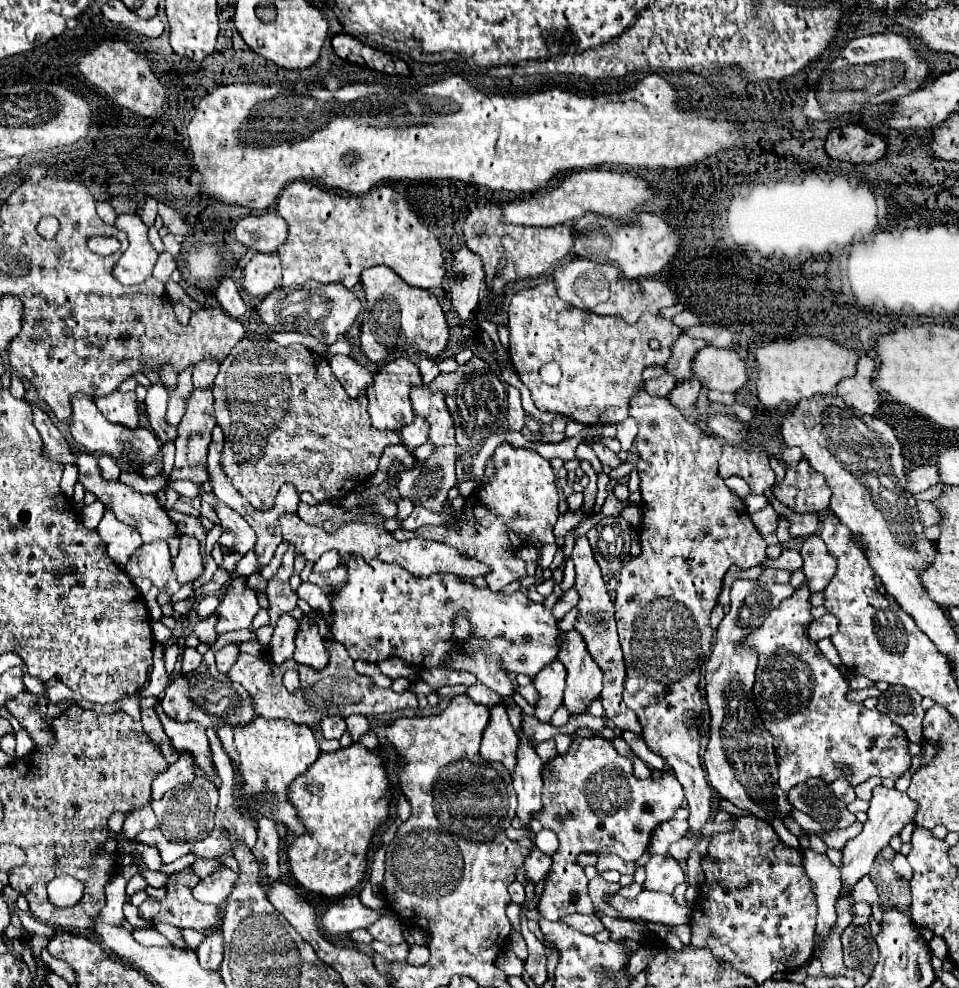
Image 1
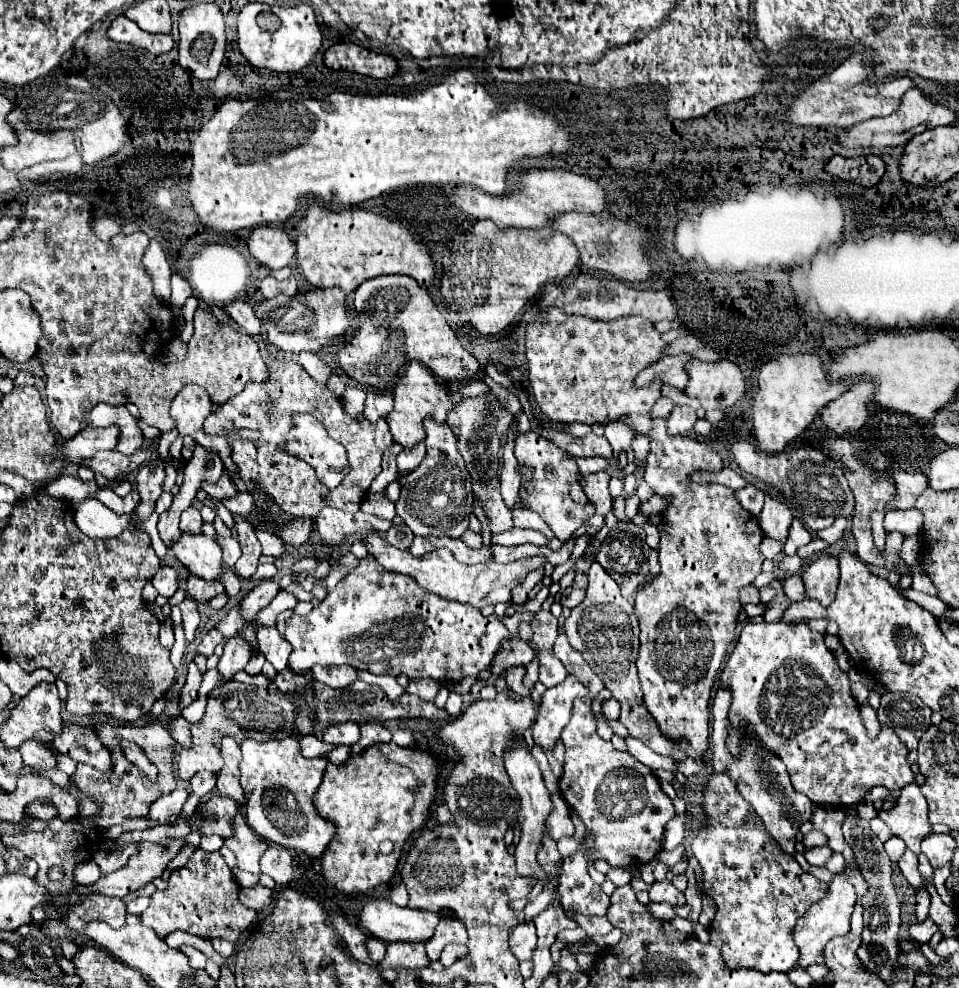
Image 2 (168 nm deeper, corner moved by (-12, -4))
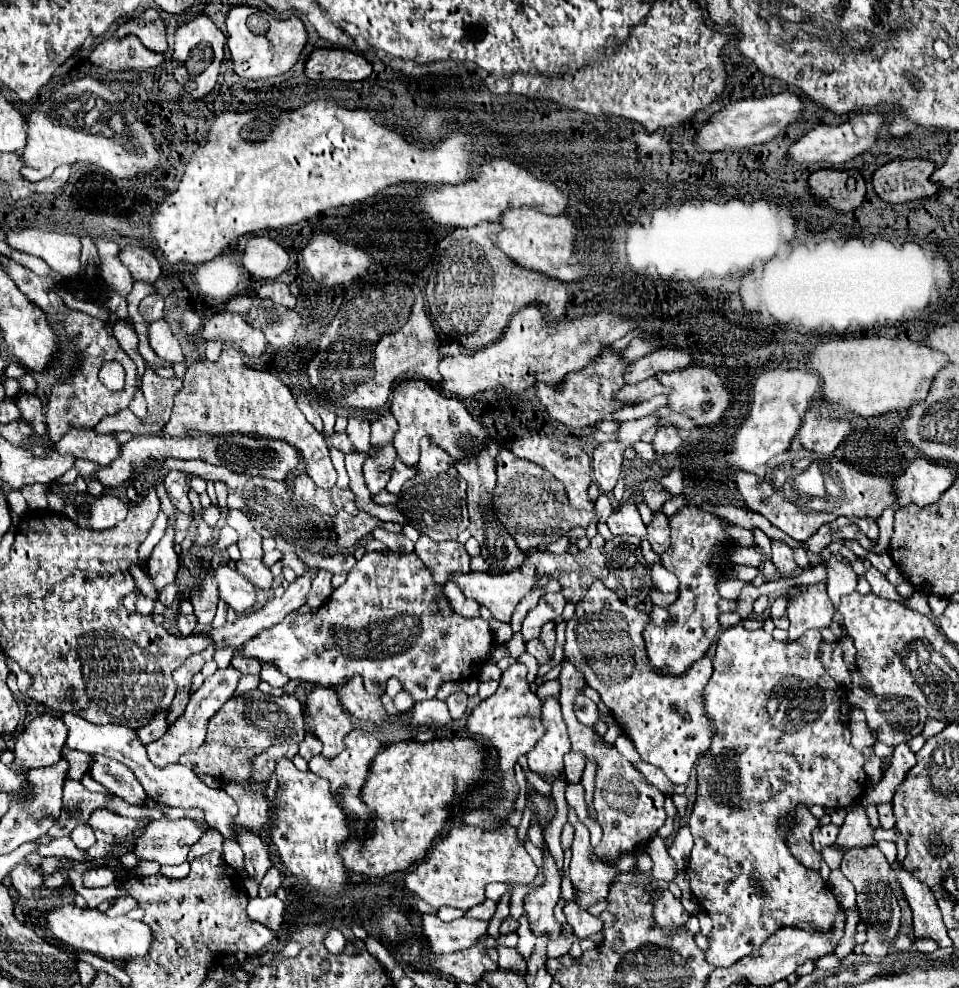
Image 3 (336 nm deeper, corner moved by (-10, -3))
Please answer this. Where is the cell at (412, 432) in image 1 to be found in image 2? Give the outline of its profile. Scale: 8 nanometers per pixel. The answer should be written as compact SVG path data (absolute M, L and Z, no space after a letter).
M417 443L417 447L411 447L411 449L403 449L399 455L397 455L397 467L399 471L413 471L425 457L425 443Z

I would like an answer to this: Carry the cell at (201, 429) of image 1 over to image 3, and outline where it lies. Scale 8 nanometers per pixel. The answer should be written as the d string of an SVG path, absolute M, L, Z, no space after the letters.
M169 526L163 540L155 546L149 566L147 566L147 574L153 578L157 596L167 584L171 584L175 580L175 574L179 570L179 556L173 550L173 534L175 534L175 530L173 530L173 526Z

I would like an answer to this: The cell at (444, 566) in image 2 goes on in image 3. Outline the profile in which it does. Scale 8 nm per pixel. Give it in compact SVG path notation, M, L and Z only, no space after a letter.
M601 538L601 542L591 542L589 548L585 552L577 552L577 554L551 554L551 552L533 552L525 558L521 570L515 570L515 572L509 572L509 574L489 574L489 572L469 572L469 574L455 574L453 576L453 582L459 584L459 588L463 590L463 594L467 598L473 598L477 600L479 604L487 606L491 610L491 614L501 620L501 622L511 622L511 616L513 616L513 610L515 606L535 588L535 584L539 582L541 576L551 576L551 578L557 578L559 584L561 584L561 592L565 596L567 602L579 602L591 582L599 580L599 578L605 578L609 574L609 564L607 564L607 552L605 552L605 540Z

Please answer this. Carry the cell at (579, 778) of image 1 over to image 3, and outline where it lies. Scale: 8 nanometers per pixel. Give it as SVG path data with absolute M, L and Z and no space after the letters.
M563 662L561 666L563 666L563 670L561 670L561 676L559 676L559 682L561 682L559 702L561 702L561 708L563 708L563 718L565 718L567 728L569 728L571 748L583 752L587 756L587 760L597 760L597 764L599 764L597 786L595 786L595 808L597 808L597 814L599 814L597 822L603 830L603 838L601 838L599 846L595 846L595 854L603 856L607 860L613 860L615 856L619 856L623 852L631 852L639 844L653 838L655 832L665 824L665 820L667 820L667 814L663 810L665 796L653 784L649 784L645 780L645 776L615 750L615 746L597 742L595 732L575 718L573 700L575 700L577 694L585 692L587 682L585 682L583 674L573 664Z

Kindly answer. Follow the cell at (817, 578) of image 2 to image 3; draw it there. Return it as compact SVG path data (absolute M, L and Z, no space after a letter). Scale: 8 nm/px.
M825 584L807 586L807 592L787 604L787 618L791 620L785 642L799 640L807 630L825 630L833 620L835 608L827 596Z

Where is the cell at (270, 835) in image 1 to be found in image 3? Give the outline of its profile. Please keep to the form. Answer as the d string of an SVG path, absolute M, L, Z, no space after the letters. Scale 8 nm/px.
M271 868L267 872L267 876L259 884L259 896L271 896L271 894L275 894L275 890L281 886L281 880L283 880L281 872L277 868Z

